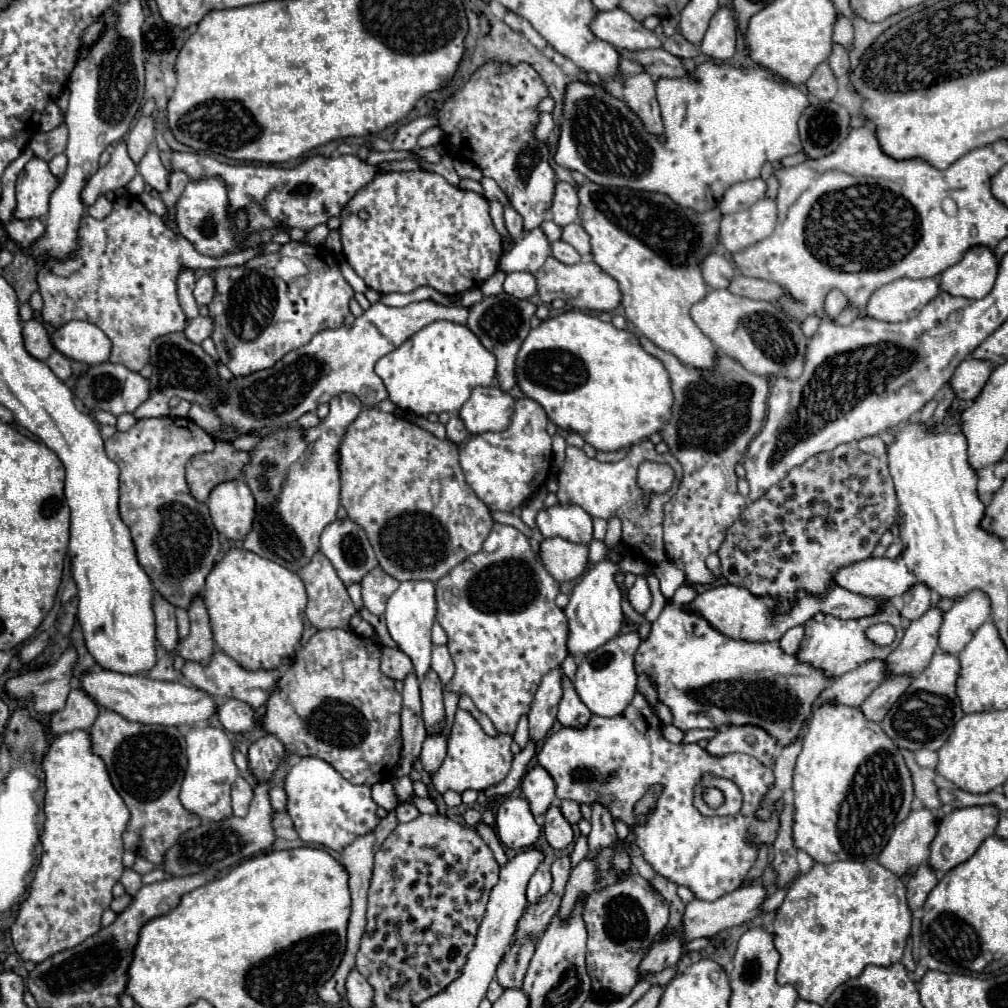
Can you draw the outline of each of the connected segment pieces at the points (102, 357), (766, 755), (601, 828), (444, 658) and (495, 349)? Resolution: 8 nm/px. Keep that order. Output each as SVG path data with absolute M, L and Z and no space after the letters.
M68 322L52 334L52 344L68 358L88 366L102 364L110 358L110 338L92 322Z
M726 726L706 746L712 756L724 756L730 752L744 752L770 766L778 742L762 728L754 726Z
M592 804L592 832L588 836L588 858L596 858L600 850L610 848L616 844L616 830L614 820L606 806Z
M434 646L432 650L432 670L440 676L442 684L446 684L454 676L454 662L446 646Z
M502 292L496 296L484 296L480 302L476 302L470 308L468 316L468 328L480 338L480 342L496 356L498 360L498 384L502 390L512 390L516 384L514 368L516 368L516 354L524 342L524 338L530 332L530 320L536 312L536 304L530 300L518 300L512 298L510 294Z

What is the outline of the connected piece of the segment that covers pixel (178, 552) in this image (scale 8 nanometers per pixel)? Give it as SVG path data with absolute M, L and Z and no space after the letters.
M170 416L138 420L128 432L116 432L106 440L106 454L120 468L120 516L132 532L138 562L154 582L154 588L180 608L188 608L190 600L200 594L220 550L218 532L210 520L208 506L192 498L184 478L186 462L198 452L212 452L214 444L214 438L192 420Z

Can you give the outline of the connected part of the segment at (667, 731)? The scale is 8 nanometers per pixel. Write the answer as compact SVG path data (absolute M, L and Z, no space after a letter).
M674 724L664 726L664 730L662 730L662 732L664 732L664 738L666 738L666 740L670 740L670 742L674 742L674 744L680 744L680 742L684 740L684 734L686 734L686 732L682 732L680 728L676 728Z

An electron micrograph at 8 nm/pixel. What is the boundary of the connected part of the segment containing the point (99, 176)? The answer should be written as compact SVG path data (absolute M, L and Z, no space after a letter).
M118 142L116 148L114 148L114 152L112 152L110 162L104 168L100 168L90 178L90 182L84 186L84 190L82 190L84 204L90 206L90 204L96 202L96 198L100 194L124 188L136 176L136 172L138 172L138 166L128 156L126 142Z

